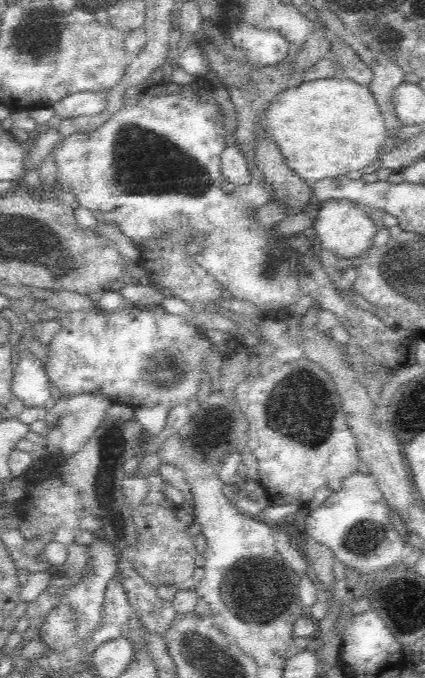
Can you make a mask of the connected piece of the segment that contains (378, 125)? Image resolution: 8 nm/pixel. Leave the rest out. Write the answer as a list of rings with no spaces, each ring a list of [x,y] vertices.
[[[342,68],[332,78],[302,81],[302,84],[280,91],[269,102],[264,113],[264,129],[270,141],[274,141],[280,149],[286,165],[311,185],[324,178],[344,175],[347,173],[346,170],[362,170],[367,165],[375,164],[380,156],[380,149],[389,135],[384,125],[384,117],[368,85],[355,83],[347,78]]]

